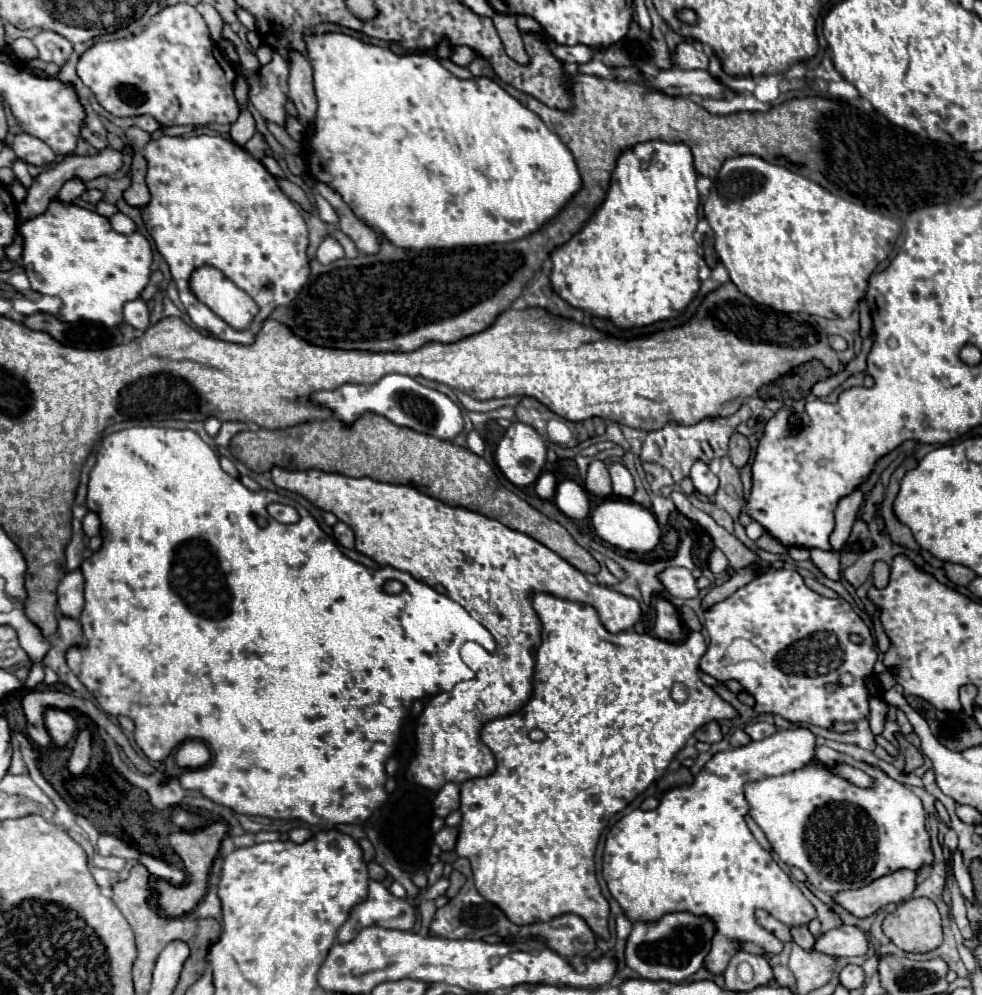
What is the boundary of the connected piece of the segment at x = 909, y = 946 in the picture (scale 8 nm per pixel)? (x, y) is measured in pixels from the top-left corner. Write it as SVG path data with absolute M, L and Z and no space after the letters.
M931 899L901 903L883 921L883 933L907 953L927 953L941 945L941 917Z

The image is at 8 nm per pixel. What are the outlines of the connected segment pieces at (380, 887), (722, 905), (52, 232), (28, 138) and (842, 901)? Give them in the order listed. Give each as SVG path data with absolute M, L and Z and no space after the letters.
M369 881L367 899L351 909L349 919L337 931L337 941L347 943L361 929L371 925L409 931L413 929L413 923L415 923L415 909L405 899L393 897L383 883Z
M807 727L779 729L767 739L751 741L745 747L729 749L725 753L715 753L713 759L695 777L691 787L677 787L667 791L655 811L637 809L617 821L605 841L603 877L611 895L623 907L625 915L631 921L655 921L669 911L691 911L693 915L707 915L717 925L717 935L705 959L705 967L713 973L725 971L731 955L739 951L739 941L753 941L767 953L781 953L783 943L755 921L755 911L765 909L785 925L807 925L817 917L817 913L813 905L803 897L799 887L793 885L789 875L773 861L769 851L765 851L755 841L749 827L745 825L743 815L749 811L743 795L743 785L763 777L795 771L803 767L803 763L811 761L813 751L815 735Z
M53 199L53 203L49 203L45 213L24 221L19 226L19 233L25 237L21 267L27 279L31 281L31 289L41 295L51 295L61 299L63 305L59 309L57 319L65 323L101 321L105 327L117 327L123 321L123 305L131 299L139 299L141 291L149 283L151 275L149 267L153 261L153 251L149 241L137 231L131 235L117 233L111 227L109 219L95 211Z
M27 133L15 135L13 151L19 159L37 167L43 167L55 161L55 153L51 151L51 147L47 147L41 139L35 139L33 135L27 135Z
M897 871L885 875L883 879L877 879L875 883L869 883L867 887L839 891L837 895L833 895L833 901L855 917L865 919L881 907L889 903L899 903L907 895L911 895L915 891L915 881L917 875L911 875L911 871Z

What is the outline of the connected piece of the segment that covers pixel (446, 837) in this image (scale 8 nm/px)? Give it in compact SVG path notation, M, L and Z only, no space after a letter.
M443 827L435 835L435 843L441 847L441 851L453 851L457 843L457 827Z

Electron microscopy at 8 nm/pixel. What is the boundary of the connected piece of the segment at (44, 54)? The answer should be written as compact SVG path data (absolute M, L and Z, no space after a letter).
M39 31L37 37L33 39L33 43L39 51L39 59L43 59L47 63L63 65L73 55L73 45L65 37L57 35L53 31Z

